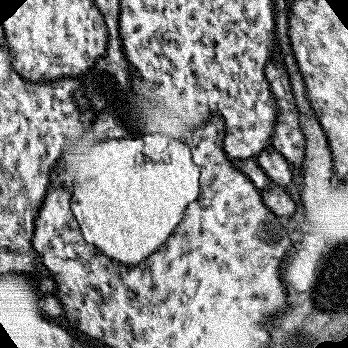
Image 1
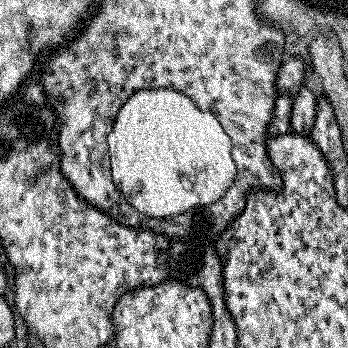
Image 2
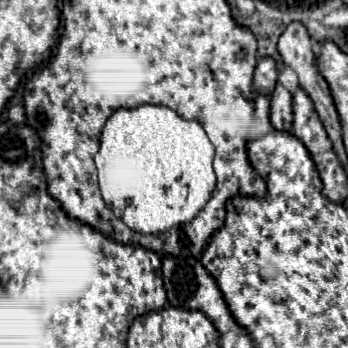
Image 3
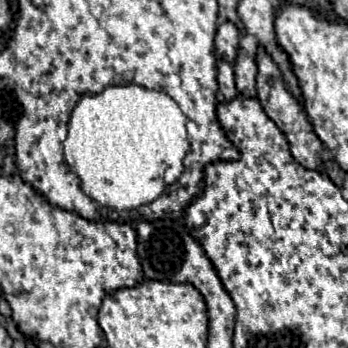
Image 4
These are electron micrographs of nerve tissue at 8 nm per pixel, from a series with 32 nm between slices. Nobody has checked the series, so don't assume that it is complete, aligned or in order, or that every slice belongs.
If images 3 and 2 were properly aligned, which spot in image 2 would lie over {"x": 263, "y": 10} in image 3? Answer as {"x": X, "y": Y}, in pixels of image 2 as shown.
{"x": 297, "y": 7}

